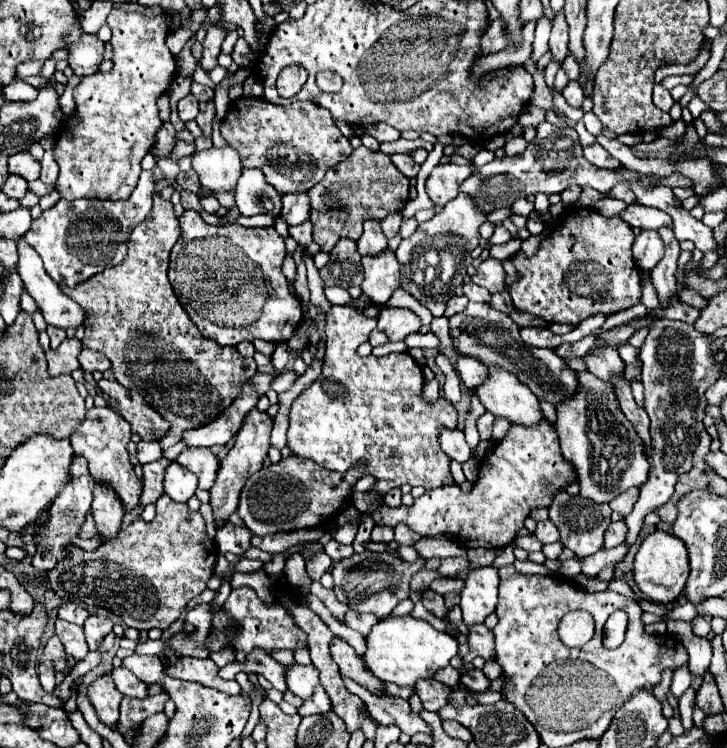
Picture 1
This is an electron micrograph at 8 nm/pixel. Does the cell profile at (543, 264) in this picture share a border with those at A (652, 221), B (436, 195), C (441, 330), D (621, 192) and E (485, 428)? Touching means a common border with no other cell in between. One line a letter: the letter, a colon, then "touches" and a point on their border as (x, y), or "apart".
A: touches (625, 222)
B: apart
C: apart
D: apart
E: apart

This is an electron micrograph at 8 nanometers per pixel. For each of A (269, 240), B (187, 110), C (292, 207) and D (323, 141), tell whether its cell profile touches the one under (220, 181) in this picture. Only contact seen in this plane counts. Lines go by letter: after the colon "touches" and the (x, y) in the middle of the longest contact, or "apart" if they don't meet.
A: apart
B: apart
C: apart
D: touches (237, 153)

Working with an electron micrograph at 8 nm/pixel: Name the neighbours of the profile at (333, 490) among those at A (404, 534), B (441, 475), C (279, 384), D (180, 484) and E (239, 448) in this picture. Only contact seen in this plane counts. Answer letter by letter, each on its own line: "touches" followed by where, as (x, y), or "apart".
A: apart
B: touches (326, 467)
C: apart
D: apart
E: touches (242, 488)

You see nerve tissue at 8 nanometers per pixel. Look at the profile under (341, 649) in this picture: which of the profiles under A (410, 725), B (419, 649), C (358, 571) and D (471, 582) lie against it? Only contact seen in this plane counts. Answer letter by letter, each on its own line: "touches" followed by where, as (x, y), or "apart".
A: touches (364, 687)
B: touches (371, 671)
C: apart
D: apart

